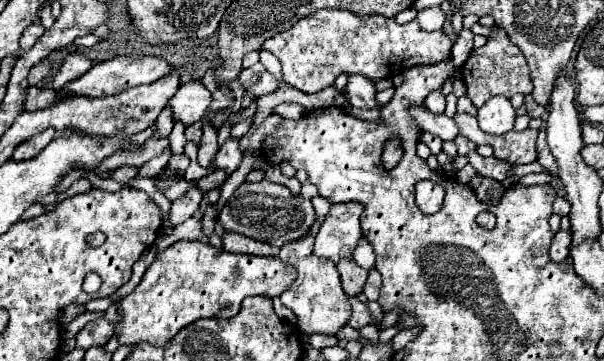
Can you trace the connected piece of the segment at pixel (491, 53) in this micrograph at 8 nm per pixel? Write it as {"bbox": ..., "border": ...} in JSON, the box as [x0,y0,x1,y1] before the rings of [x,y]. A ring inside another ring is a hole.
{"bbox":[462,26,532,108],"border":[[[494,26],[494,34],[482,48],[472,50],[470,58],[462,66],[462,80],[466,84],[466,96],[472,100],[476,108],[480,108],[488,98],[496,94],[512,98],[518,92],[520,94],[532,92],[532,80],[528,76],[528,64],[524,60],[524,54],[516,46],[512,46],[506,32],[498,26]]]}

